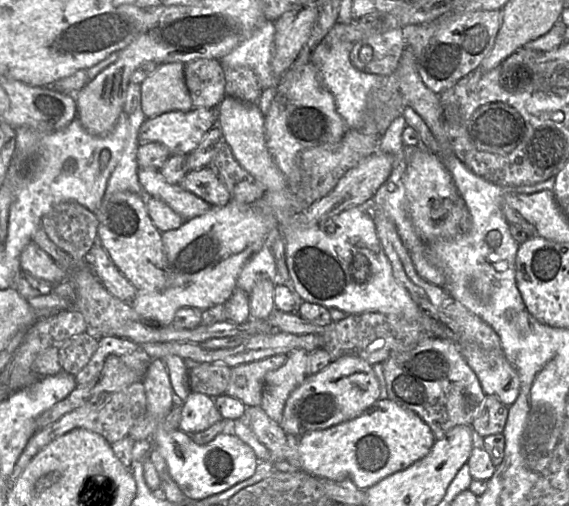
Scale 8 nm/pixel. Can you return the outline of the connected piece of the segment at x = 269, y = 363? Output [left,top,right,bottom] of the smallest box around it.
[224,354,287,407]

